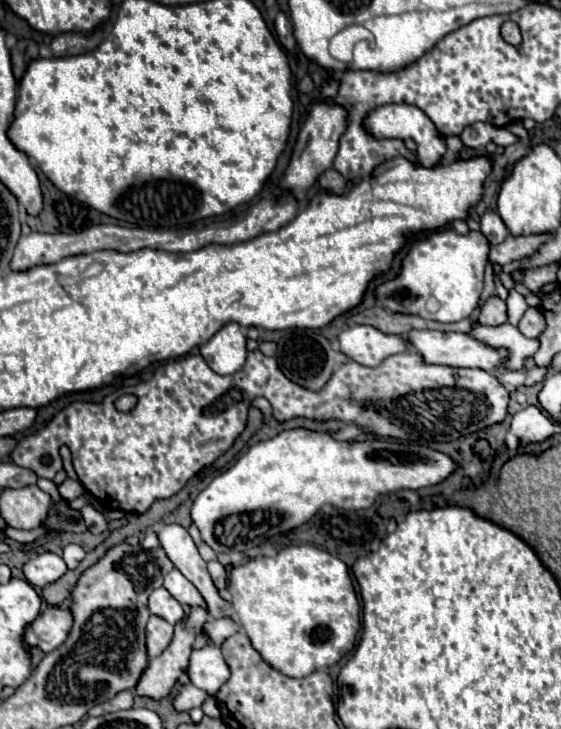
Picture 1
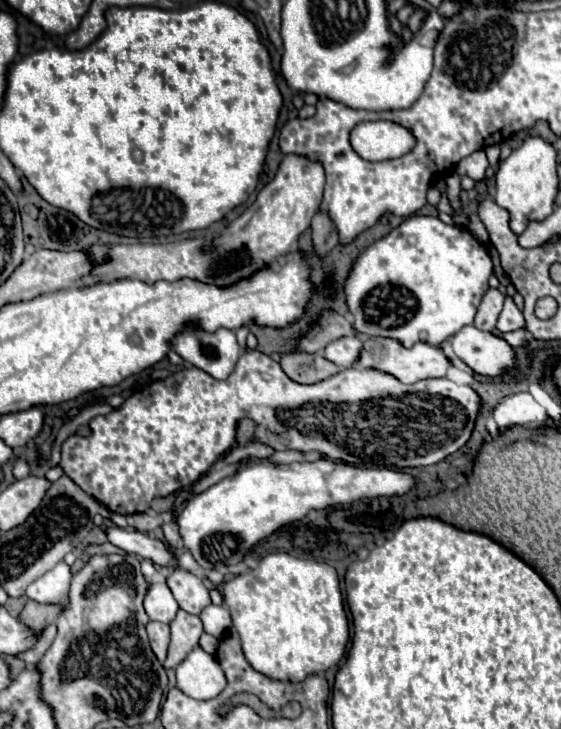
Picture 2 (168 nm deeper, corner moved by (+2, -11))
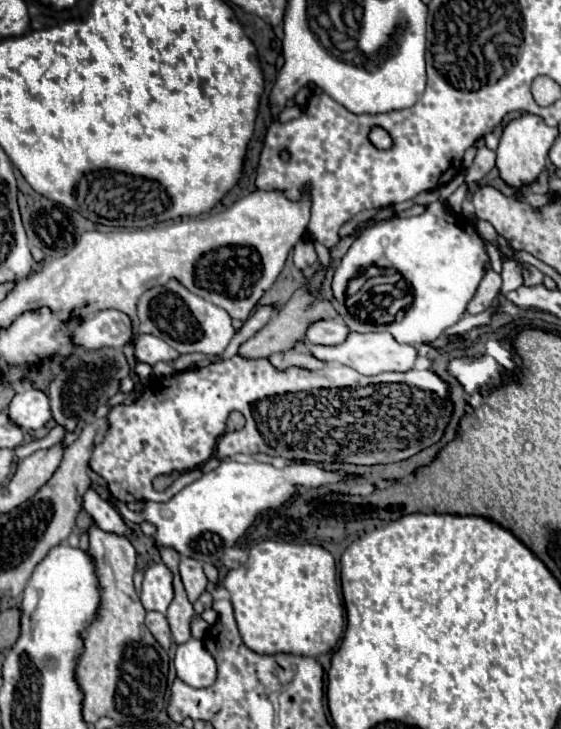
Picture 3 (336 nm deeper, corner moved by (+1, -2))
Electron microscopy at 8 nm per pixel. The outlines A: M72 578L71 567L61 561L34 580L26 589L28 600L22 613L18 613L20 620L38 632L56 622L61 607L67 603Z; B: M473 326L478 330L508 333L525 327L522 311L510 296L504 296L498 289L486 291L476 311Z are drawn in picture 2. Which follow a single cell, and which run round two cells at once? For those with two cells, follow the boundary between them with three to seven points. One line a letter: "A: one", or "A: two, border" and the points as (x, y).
A: two, border (28, 599), (55, 603), (61, 606)
B: two, border (505, 296), (495, 326), (497, 330)

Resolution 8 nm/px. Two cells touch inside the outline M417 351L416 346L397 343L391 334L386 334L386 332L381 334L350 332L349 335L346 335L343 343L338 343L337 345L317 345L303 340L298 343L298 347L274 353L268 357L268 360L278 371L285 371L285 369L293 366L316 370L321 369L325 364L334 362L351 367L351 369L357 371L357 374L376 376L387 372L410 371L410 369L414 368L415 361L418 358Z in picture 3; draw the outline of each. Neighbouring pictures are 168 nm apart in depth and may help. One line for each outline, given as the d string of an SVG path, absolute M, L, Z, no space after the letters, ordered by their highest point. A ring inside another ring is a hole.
M350 332L346 335L343 343L337 345L317 345L310 341L303 340L298 343L298 347L306 350L313 358L320 359L325 364L340 363L351 367L357 374L365 376L376 376L387 372L404 372L414 368L418 358L416 346L397 343L391 334L383 332L381 334L362 334Z
M299 347L274 353L268 357L268 360L278 371L285 371L285 369L293 366L316 370L325 365L320 359L313 358L313 355Z

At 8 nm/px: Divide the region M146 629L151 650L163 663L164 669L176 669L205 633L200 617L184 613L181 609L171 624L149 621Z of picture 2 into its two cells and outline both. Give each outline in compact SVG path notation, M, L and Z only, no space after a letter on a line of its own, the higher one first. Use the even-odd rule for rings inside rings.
M181 609L169 625L171 639L163 666L164 669L176 669L186 656L196 648L196 645L199 644L199 638L205 631L199 616L184 613L184 610Z
M149 621L146 629L152 652L156 655L156 659L163 663L163 660L167 657L171 639L170 625Z

